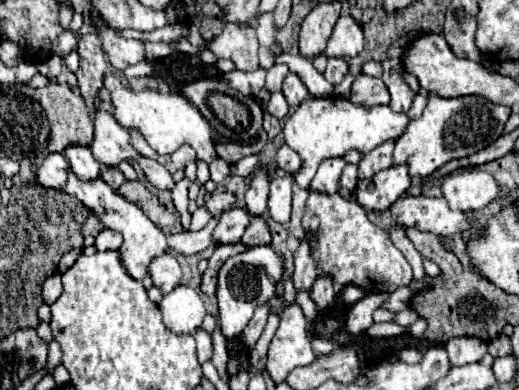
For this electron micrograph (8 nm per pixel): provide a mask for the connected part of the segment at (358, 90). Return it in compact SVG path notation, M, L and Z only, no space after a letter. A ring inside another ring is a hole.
M359 74L351 86L351 100L355 104L365 106L377 106L377 104L389 104L387 88L381 78Z

